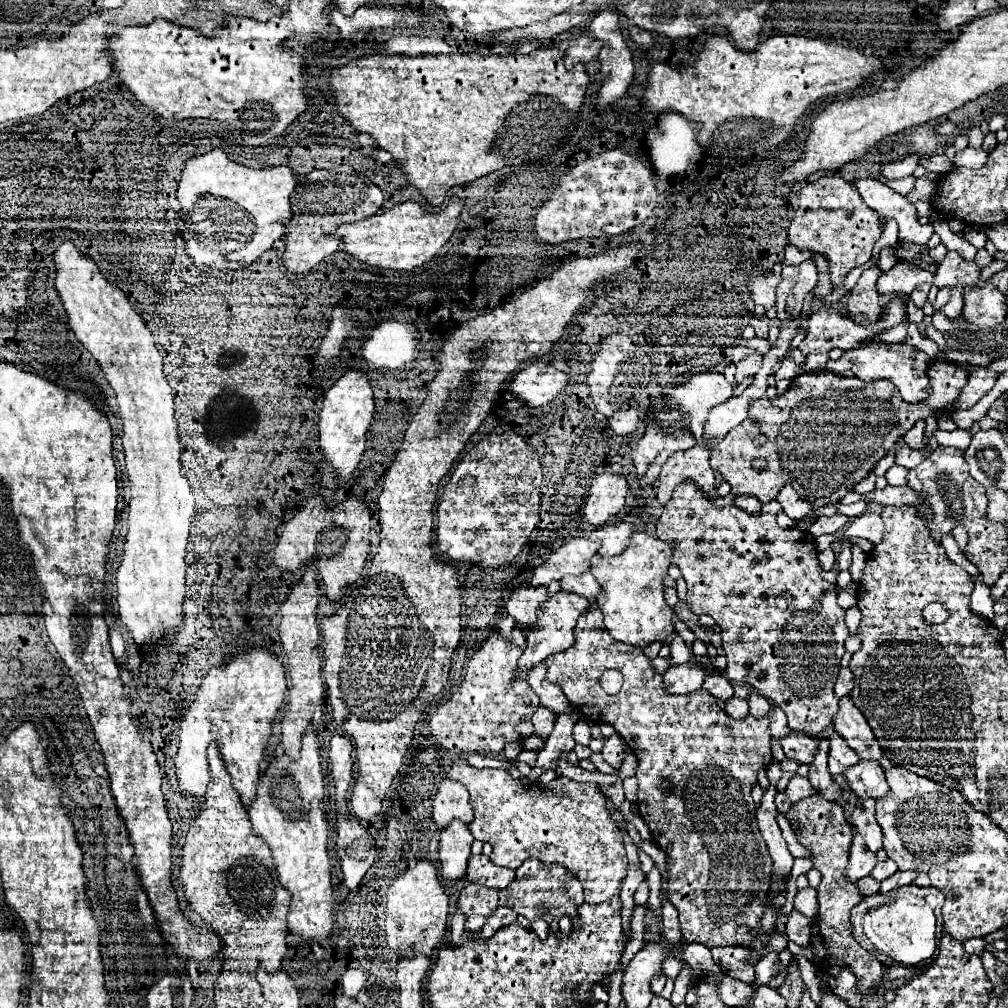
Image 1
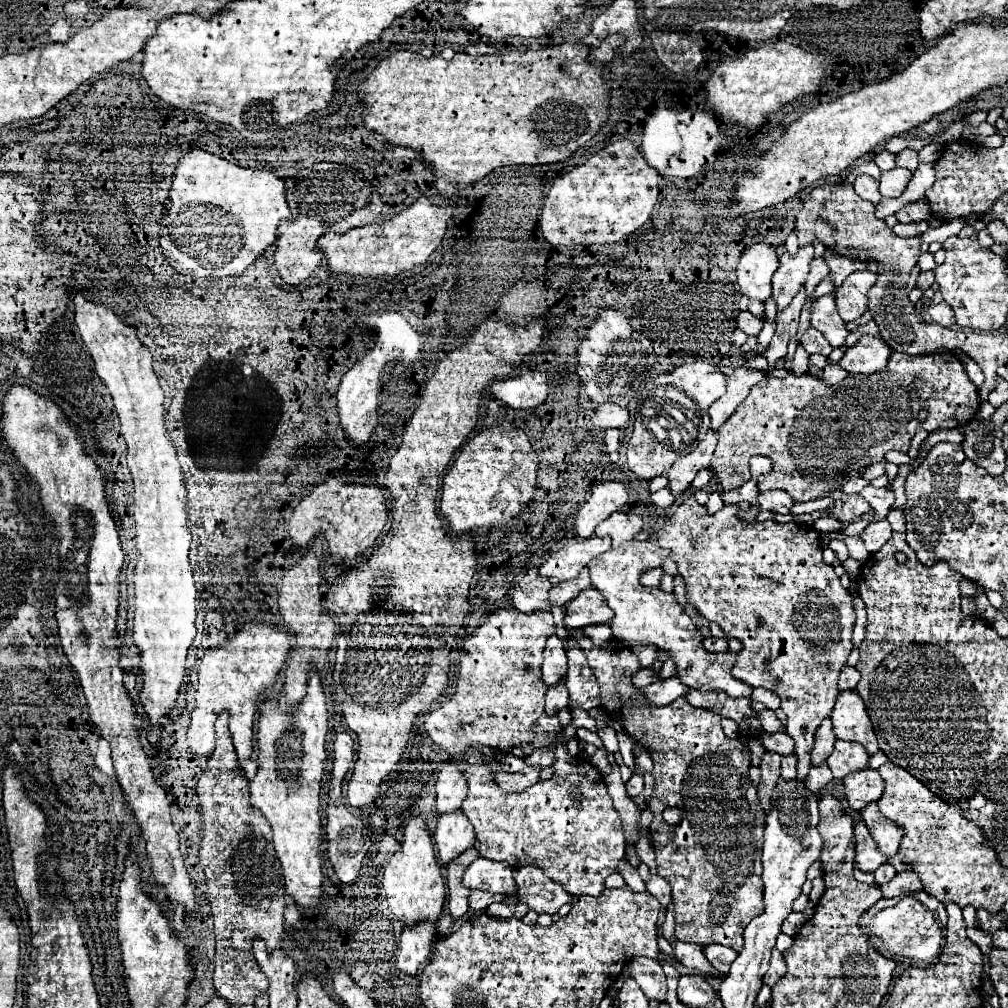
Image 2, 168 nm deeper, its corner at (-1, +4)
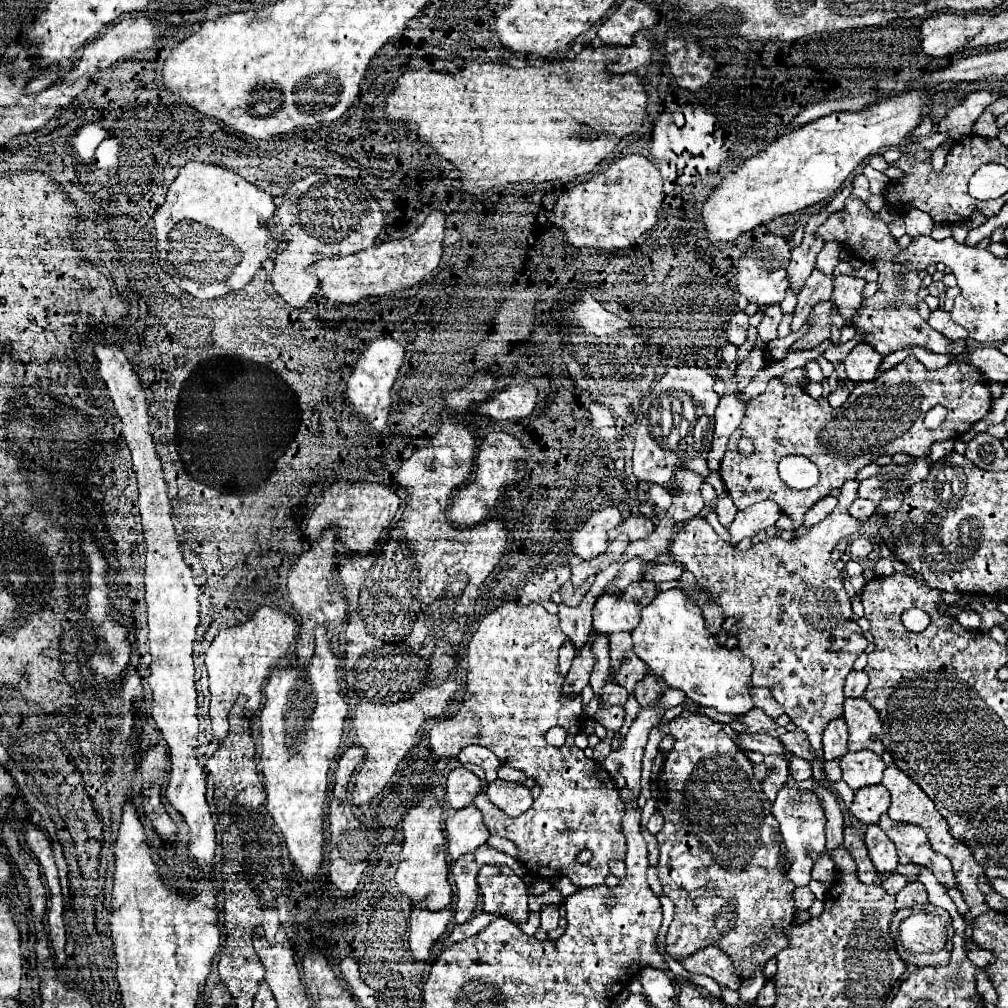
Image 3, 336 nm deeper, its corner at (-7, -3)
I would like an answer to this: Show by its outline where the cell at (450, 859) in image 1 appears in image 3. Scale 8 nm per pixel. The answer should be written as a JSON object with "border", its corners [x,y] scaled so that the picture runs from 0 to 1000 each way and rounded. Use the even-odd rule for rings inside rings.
{"border":[[[465,798],[463,802],[457,802],[441,815],[443,825],[443,839],[445,839],[445,851],[453,853],[475,839],[479,839],[485,831],[485,823],[479,817],[477,806]]]}

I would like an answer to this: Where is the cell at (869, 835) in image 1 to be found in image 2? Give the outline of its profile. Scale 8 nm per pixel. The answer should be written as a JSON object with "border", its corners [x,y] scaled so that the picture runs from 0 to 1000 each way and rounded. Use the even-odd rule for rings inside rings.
{"border":[[[870,797],[860,799],[854,805],[854,811],[856,811],[860,822],[864,824],[866,832],[870,834],[870,840],[874,840],[874,846],[880,850],[886,850],[892,842],[892,836],[894,836],[898,824],[892,818],[888,818],[886,814],[882,814],[880,811],[876,811],[870,803]]]}

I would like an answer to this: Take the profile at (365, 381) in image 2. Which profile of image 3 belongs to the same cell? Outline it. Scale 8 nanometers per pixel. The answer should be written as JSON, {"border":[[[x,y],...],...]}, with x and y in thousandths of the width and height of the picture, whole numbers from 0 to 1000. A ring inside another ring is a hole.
{"border":[[[378,335],[372,337],[370,343],[366,343],[366,349],[360,349],[356,359],[350,365],[350,371],[346,373],[344,379],[344,395],[350,401],[350,405],[360,411],[368,423],[374,429],[380,429],[384,423],[384,411],[386,411],[386,403],[388,403],[388,383],[394,375],[394,369],[398,365],[398,341],[390,335]]]}

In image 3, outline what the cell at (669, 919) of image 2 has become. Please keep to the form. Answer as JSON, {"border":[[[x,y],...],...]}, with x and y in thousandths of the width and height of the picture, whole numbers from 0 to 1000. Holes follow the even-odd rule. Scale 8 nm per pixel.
{"border":[[[709,938],[695,940],[695,944],[689,944],[684,950],[678,950],[676,956],[682,964],[699,966],[699,968],[707,970],[711,976],[717,976],[725,982],[731,982],[735,978],[735,970],[729,968],[725,950],[719,948],[719,944]]]}

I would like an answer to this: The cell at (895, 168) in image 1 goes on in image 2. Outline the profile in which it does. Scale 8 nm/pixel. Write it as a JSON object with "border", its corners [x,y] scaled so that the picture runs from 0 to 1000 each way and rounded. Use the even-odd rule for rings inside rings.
{"border":[[[870,150],[870,152],[866,154],[866,160],[870,162],[870,166],[872,166],[874,170],[882,170],[882,168],[888,166],[888,154],[882,152],[882,150]]]}

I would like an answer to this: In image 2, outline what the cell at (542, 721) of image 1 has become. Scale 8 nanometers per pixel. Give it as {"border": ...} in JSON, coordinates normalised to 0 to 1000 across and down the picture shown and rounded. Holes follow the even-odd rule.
{"border":[[[557,674],[555,680],[545,682],[541,703],[543,703],[545,709],[551,709],[557,701],[563,701],[563,699],[564,699],[564,686],[561,682],[561,674]]]}

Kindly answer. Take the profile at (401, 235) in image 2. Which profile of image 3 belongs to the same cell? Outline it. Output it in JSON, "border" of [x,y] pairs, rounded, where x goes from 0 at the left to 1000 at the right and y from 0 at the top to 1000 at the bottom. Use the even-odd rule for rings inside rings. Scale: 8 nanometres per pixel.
{"border":[[[430,212],[414,226],[408,236],[400,238],[384,238],[376,240],[360,250],[346,252],[346,254],[332,254],[322,256],[309,262],[305,268],[313,272],[318,280],[318,290],[328,302],[352,302],[364,294],[382,294],[392,288],[400,288],[404,284],[414,282],[420,278],[420,272],[426,272],[436,264],[439,252],[439,232],[441,232],[441,218],[432,216]]]}

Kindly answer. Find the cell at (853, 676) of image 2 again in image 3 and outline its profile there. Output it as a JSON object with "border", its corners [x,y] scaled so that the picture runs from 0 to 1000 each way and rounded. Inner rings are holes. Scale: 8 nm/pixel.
{"border":[[[848,665],[842,667],[838,675],[838,690],[846,690],[846,692],[856,690],[860,679],[862,679],[862,673],[858,667],[848,667]]]}

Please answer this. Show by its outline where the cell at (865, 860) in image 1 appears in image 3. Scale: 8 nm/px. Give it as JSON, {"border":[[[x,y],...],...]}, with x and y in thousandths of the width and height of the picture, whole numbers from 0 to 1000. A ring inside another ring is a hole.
{"border":[[[860,819],[858,825],[858,839],[862,845],[862,851],[868,857],[868,863],[872,867],[884,867],[890,861],[890,843],[888,837],[878,829],[878,825],[872,819]]]}

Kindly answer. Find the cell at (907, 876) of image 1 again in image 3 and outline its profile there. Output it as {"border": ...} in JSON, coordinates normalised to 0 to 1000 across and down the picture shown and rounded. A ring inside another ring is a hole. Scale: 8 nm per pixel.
{"border":[[[902,875],[888,891],[890,891],[890,901],[906,901],[920,897],[920,883],[912,875]]]}

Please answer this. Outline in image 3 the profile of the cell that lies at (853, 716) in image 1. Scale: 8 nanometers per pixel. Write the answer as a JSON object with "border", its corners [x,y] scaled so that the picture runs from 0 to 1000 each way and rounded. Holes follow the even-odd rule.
{"border":[[[840,692],[836,698],[836,712],[842,722],[842,744],[864,744],[868,748],[876,748],[876,724],[874,714],[860,698],[858,692]]]}

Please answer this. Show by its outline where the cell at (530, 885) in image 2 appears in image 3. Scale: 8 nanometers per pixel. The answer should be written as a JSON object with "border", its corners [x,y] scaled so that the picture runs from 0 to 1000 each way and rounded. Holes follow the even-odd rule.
{"border":[[[543,897],[543,899],[537,899],[537,921],[539,923],[551,923],[553,917],[555,917],[555,899],[551,897]]]}

